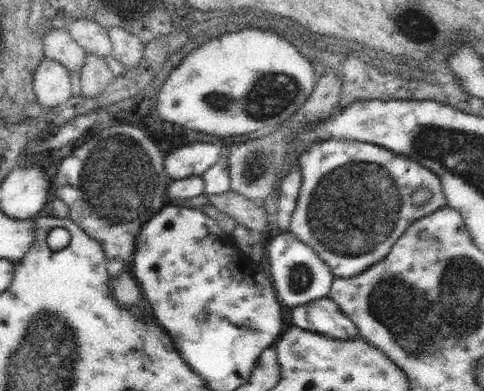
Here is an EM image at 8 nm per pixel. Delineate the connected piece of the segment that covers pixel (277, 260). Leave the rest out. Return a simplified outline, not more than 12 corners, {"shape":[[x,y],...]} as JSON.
{"shape":[[289,229],[267,245],[279,303],[329,295],[333,275]]}

